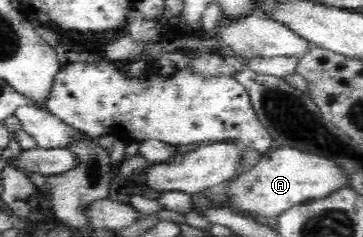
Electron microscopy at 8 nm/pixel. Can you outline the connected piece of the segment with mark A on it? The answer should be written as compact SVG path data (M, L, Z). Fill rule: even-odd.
M277 147L262 153L260 160L250 170L232 177L229 180L229 206L231 209L237 210L243 214L253 212L258 218L263 216L279 216L282 212L293 208L303 202L315 201L330 196L332 193L342 190L343 186L347 186L347 172L341 165L335 163L327 157L319 156L315 153L305 152L298 148Z

